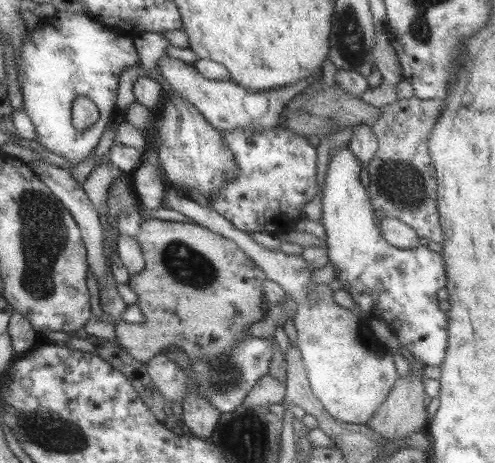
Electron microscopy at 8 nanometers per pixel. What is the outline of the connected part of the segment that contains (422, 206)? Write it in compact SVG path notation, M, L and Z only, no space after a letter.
M416 96L399 99L392 104L381 106L380 118L371 127L377 136L379 147L377 156L371 161L366 170L370 175L370 187L367 190L371 201L376 209L383 208L390 218L400 219L413 229L416 229L418 236L427 238L429 241L442 244L445 241L444 231L439 221L438 210L438 179L432 155L430 154L428 139L436 125L436 121L442 115L445 103L443 101L426 99L422 100Z

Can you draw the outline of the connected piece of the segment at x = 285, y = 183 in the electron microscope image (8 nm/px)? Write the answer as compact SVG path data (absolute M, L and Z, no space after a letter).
M280 126L264 132L242 129L222 133L236 157L239 174L235 174L218 192L211 194L210 208L244 232L266 232L284 237L294 229L295 222L305 216L301 210L316 194L316 148L306 136Z

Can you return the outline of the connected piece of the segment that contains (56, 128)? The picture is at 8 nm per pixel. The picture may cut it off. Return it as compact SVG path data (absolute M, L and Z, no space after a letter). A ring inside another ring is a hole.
M56 12L53 17L42 18L42 26L30 31L26 41L19 48L18 78L20 78L23 102L28 118L36 130L34 145L47 152L53 152L66 158L72 164L86 160L100 142L100 137L110 124L112 114L116 112L118 81L124 67L137 66L140 63L134 40L118 28L108 27L88 13ZM77 96L87 96L99 108L99 120L86 130L76 130L72 124L72 101Z

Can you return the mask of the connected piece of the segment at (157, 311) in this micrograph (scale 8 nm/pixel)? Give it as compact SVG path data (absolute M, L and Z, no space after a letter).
M144 220L136 236L145 259L146 267L132 275L129 285L138 295L138 306L145 319L140 324L121 322L115 325L116 340L132 358L147 363L157 353L170 346L180 347L191 360L197 358L223 358L245 338L251 336L249 326L262 320L265 272L229 238L216 234L198 224L168 220Z

